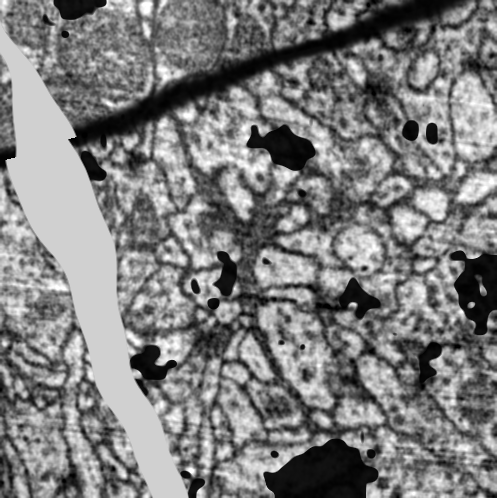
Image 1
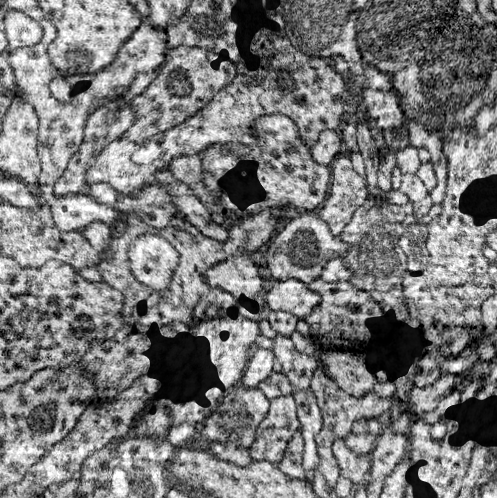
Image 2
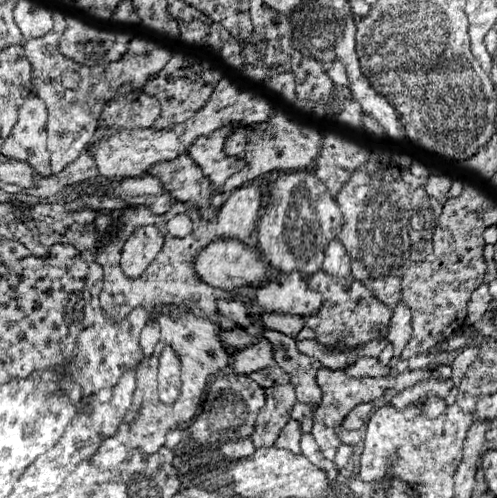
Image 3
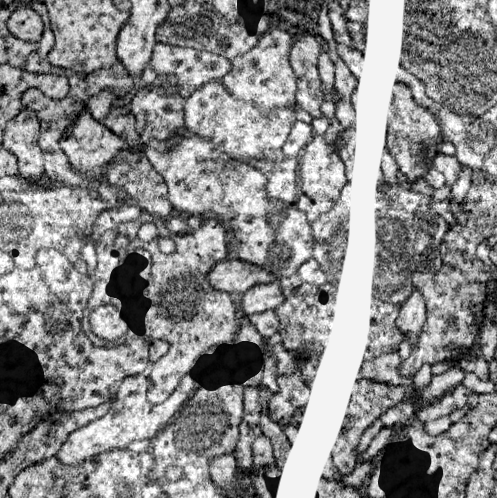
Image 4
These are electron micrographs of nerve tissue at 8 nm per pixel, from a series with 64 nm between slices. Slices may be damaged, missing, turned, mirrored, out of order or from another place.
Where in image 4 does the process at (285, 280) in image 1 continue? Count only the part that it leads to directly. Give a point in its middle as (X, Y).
(236, 277)

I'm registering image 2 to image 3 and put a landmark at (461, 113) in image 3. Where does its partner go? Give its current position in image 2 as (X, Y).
(464, 59)

